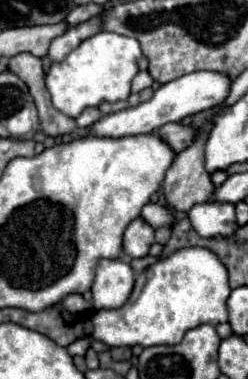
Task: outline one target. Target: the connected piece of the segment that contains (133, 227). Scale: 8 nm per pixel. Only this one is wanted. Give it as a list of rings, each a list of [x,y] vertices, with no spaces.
[[[142,218],[132,220],[124,232],[122,242],[124,254],[128,254],[130,258],[142,258],[148,254],[152,244],[154,244],[154,228],[146,224]]]

